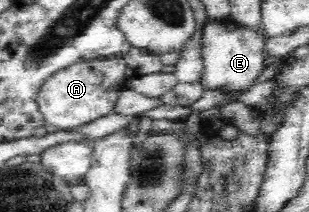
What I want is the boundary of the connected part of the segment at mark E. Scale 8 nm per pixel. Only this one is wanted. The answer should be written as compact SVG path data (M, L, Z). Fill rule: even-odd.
M208 22L202 40L203 70L200 82L206 91L220 91L222 95L242 94L248 92L264 72L265 64L264 46L265 38L248 32L246 28L239 28L232 24L221 26Z

